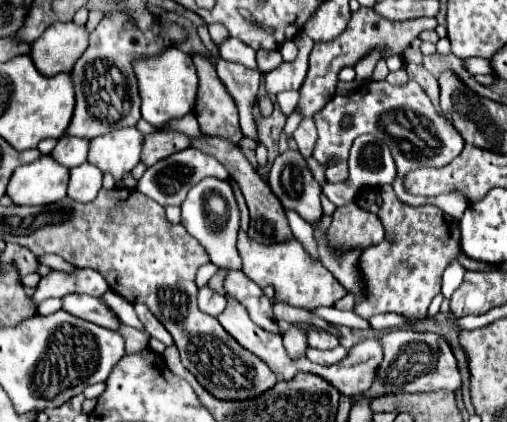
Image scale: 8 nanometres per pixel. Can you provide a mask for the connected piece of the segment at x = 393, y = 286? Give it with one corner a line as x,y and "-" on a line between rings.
384,184
380,192
382,208
378,212
378,218
384,224
386,236
382,244
366,248
360,256
360,270
366,278
366,300
358,302
354,312
362,318
396,312
408,320
422,320
428,316
428,306
440,292
442,272
452,260
460,258
466,270
488,270
490,264
476,262
462,252
460,240
456,242
452,238
450,224
446,222
446,216
440,208
428,204
418,208
406,206
396,200
390,184

